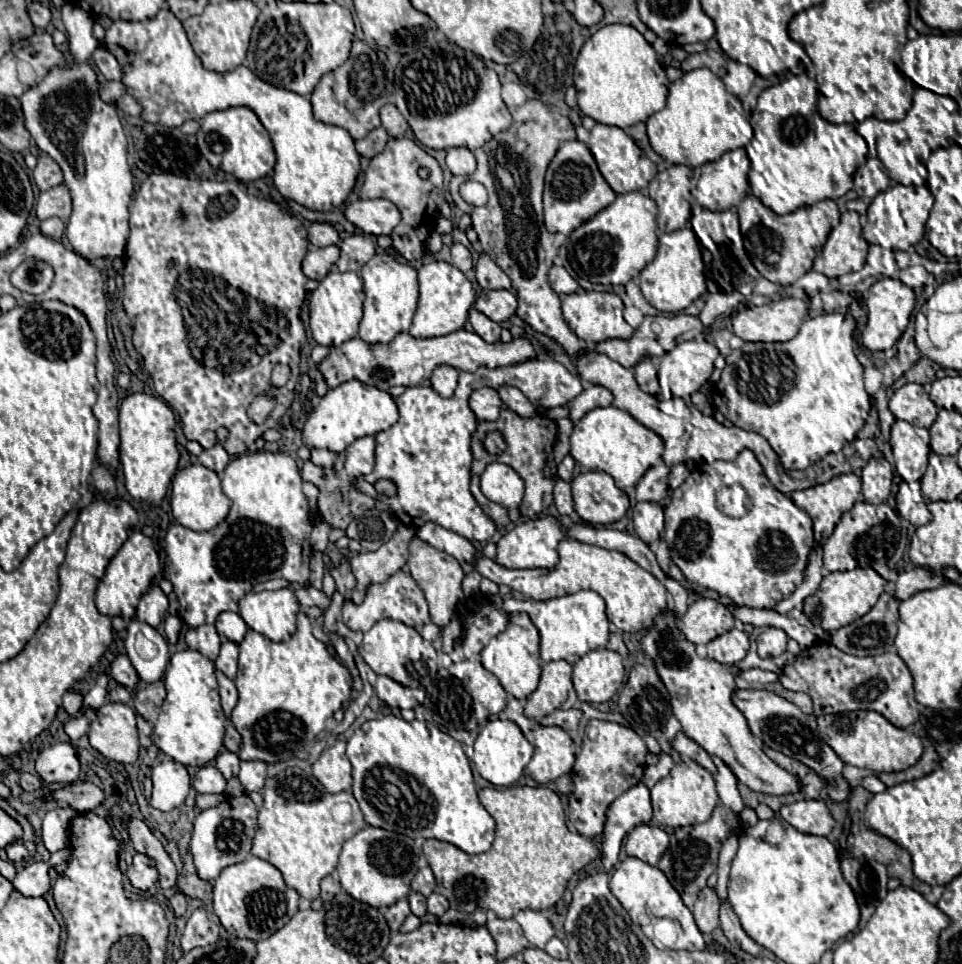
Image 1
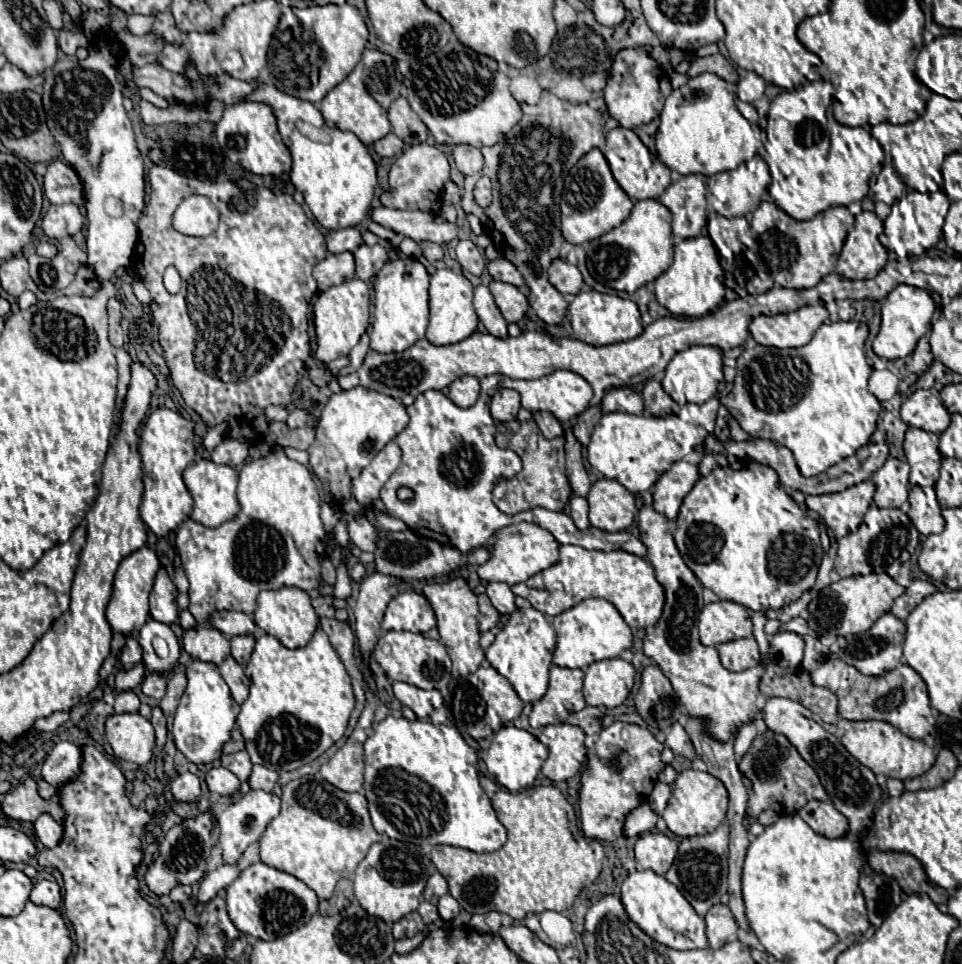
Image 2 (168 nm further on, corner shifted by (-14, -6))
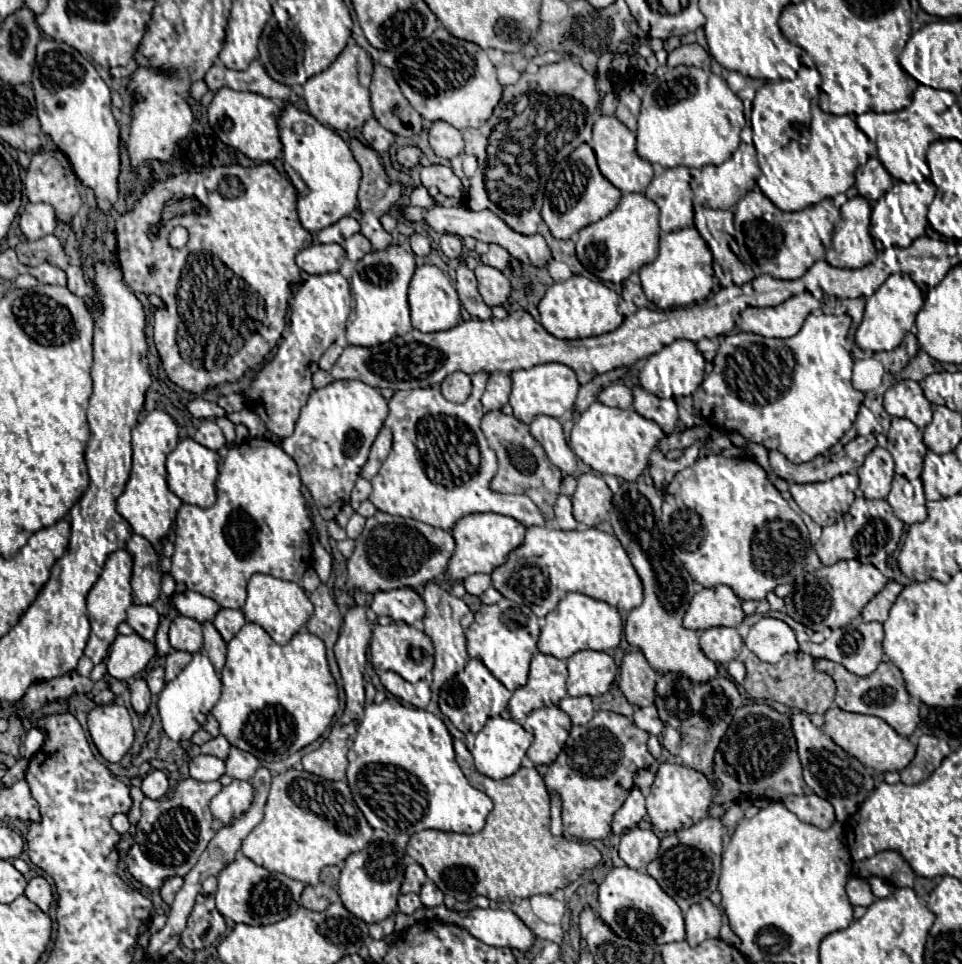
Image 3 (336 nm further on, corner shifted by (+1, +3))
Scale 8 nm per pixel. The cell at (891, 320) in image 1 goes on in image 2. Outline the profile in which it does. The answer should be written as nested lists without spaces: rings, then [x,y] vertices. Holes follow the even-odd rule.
[[[899,284],[887,298],[881,308],[881,325],[877,338],[873,340],[873,352],[881,358],[905,358],[915,350],[915,344],[931,327],[931,319],[935,312],[935,302],[925,290]]]

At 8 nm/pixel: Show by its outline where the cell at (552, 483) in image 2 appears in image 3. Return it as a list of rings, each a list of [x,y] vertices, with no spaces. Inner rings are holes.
[[[490,411],[482,419],[482,431],[490,443],[490,447],[498,455],[498,473],[490,481],[490,489],[496,493],[514,493],[514,495],[528,495],[544,515],[552,517],[552,505],[560,495],[560,469],[548,459],[544,447],[530,435],[528,425],[522,423],[514,415],[504,415],[502,411]]]

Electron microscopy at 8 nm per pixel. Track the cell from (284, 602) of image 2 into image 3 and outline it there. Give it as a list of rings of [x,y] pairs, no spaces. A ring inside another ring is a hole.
[[[258,573],[248,581],[248,597],[242,607],[242,613],[248,621],[258,623],[278,645],[286,645],[292,639],[292,635],[298,633],[298,629],[304,627],[310,619],[312,603],[300,585]]]

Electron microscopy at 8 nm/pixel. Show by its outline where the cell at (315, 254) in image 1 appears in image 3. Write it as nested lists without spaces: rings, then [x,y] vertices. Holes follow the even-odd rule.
[[[314,243],[308,249],[300,251],[300,255],[296,255],[296,265],[310,275],[328,273],[328,271],[338,271],[344,257],[346,257],[344,249],[338,243],[330,245]]]

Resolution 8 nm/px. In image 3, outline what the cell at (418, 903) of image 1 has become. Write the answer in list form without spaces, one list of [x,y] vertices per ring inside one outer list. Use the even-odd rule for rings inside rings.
[[[408,893],[408,895],[400,895],[398,897],[398,909],[406,915],[412,915],[416,909],[422,907],[422,901],[416,893]]]

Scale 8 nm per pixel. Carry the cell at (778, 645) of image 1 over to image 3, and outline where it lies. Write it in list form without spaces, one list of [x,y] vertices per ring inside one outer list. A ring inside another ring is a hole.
[[[762,617],[748,633],[746,647],[762,661],[776,663],[786,653],[796,653],[798,643],[794,631],[778,619]]]

